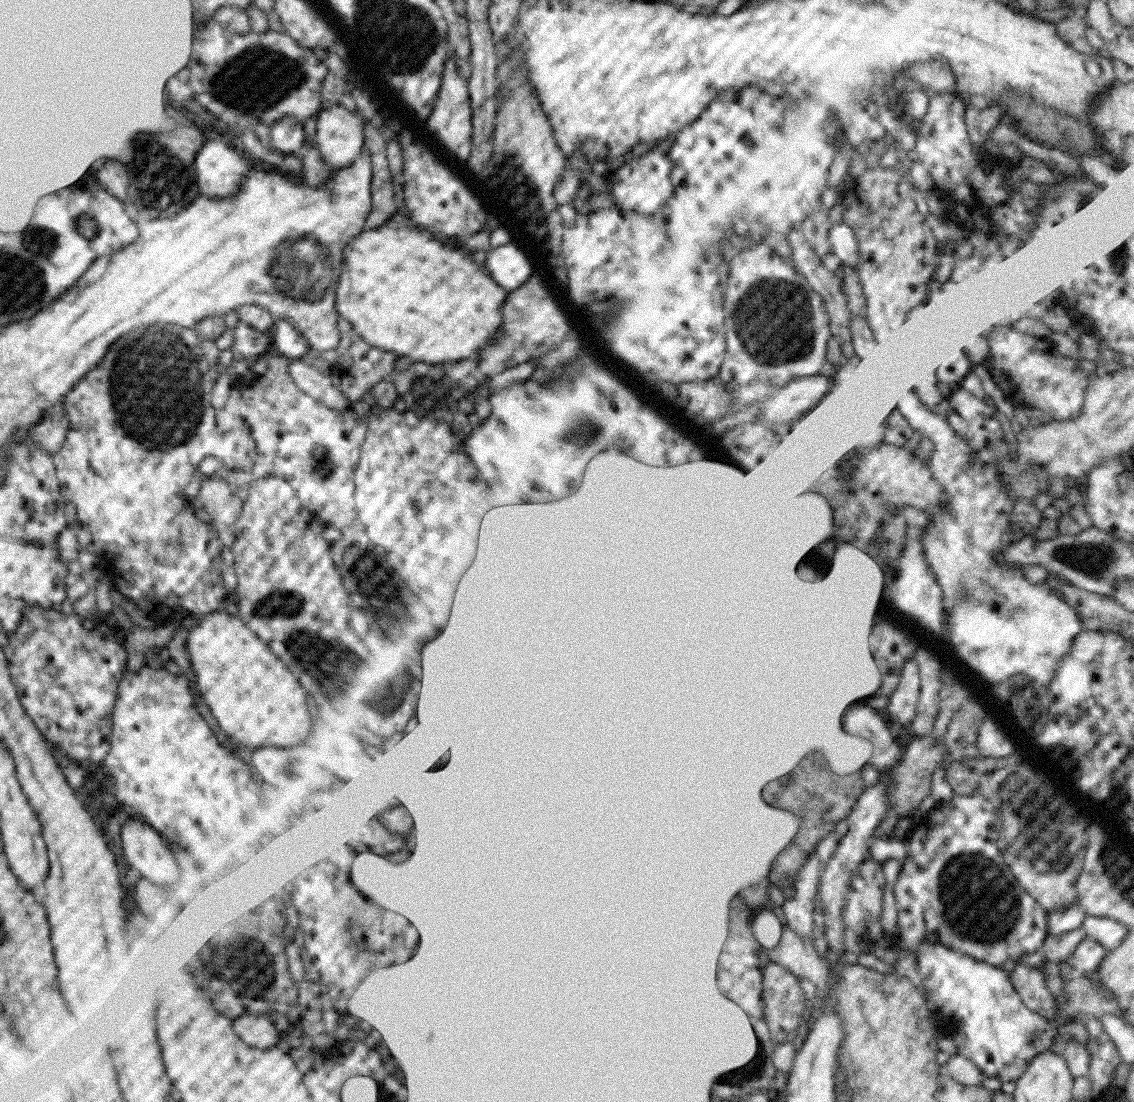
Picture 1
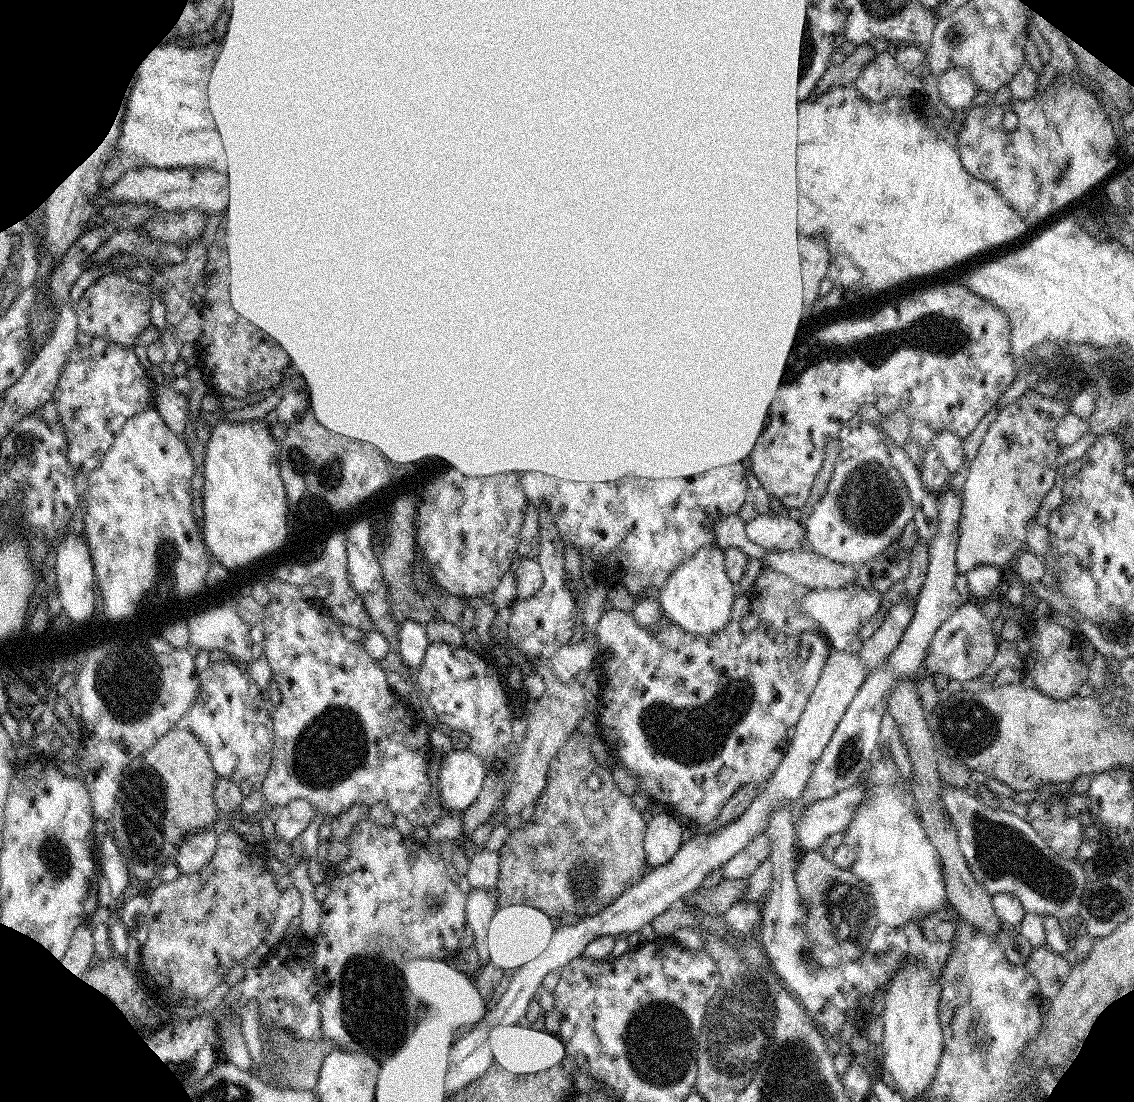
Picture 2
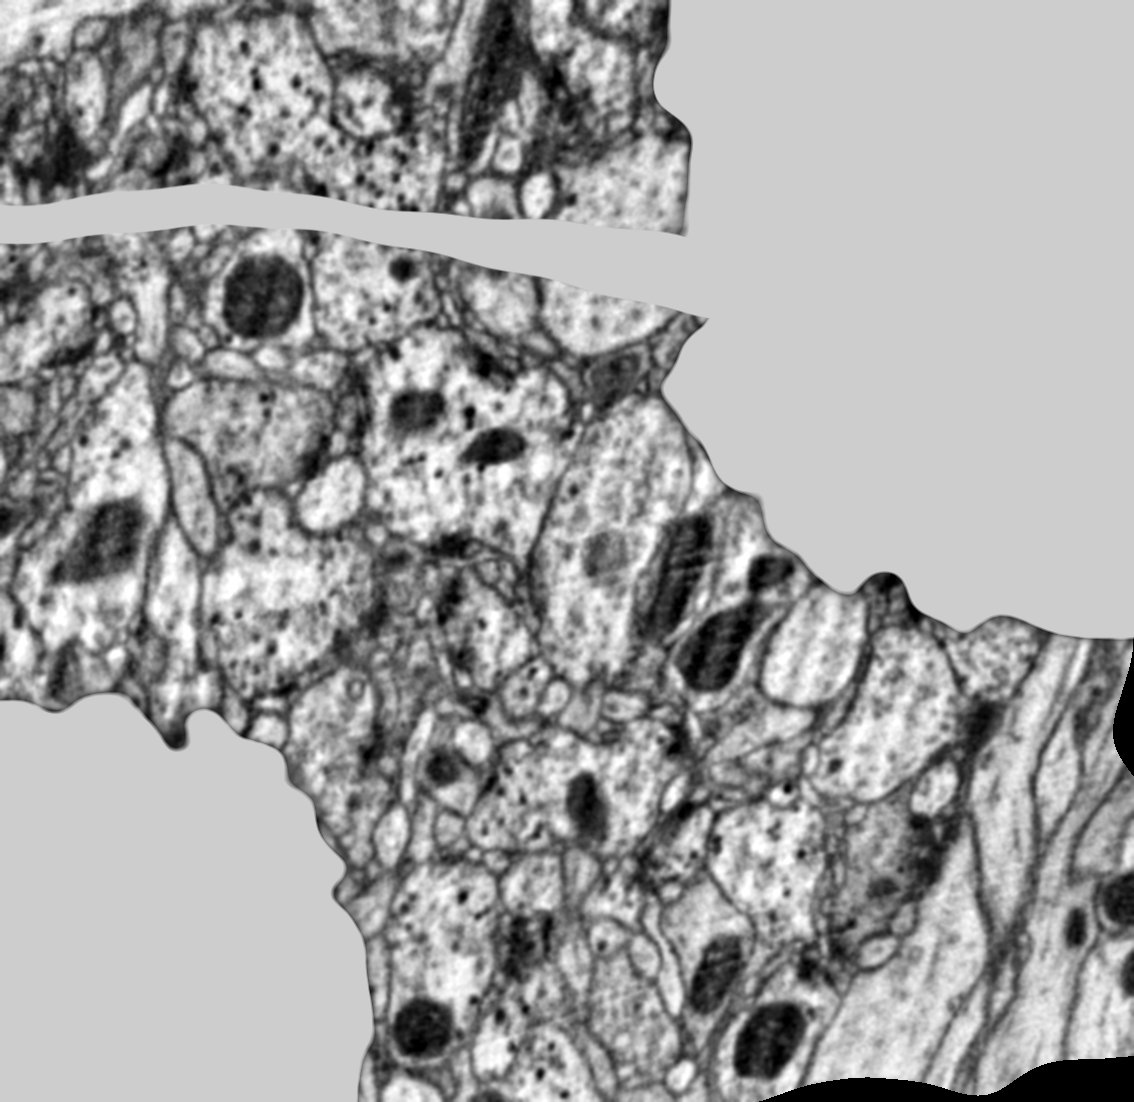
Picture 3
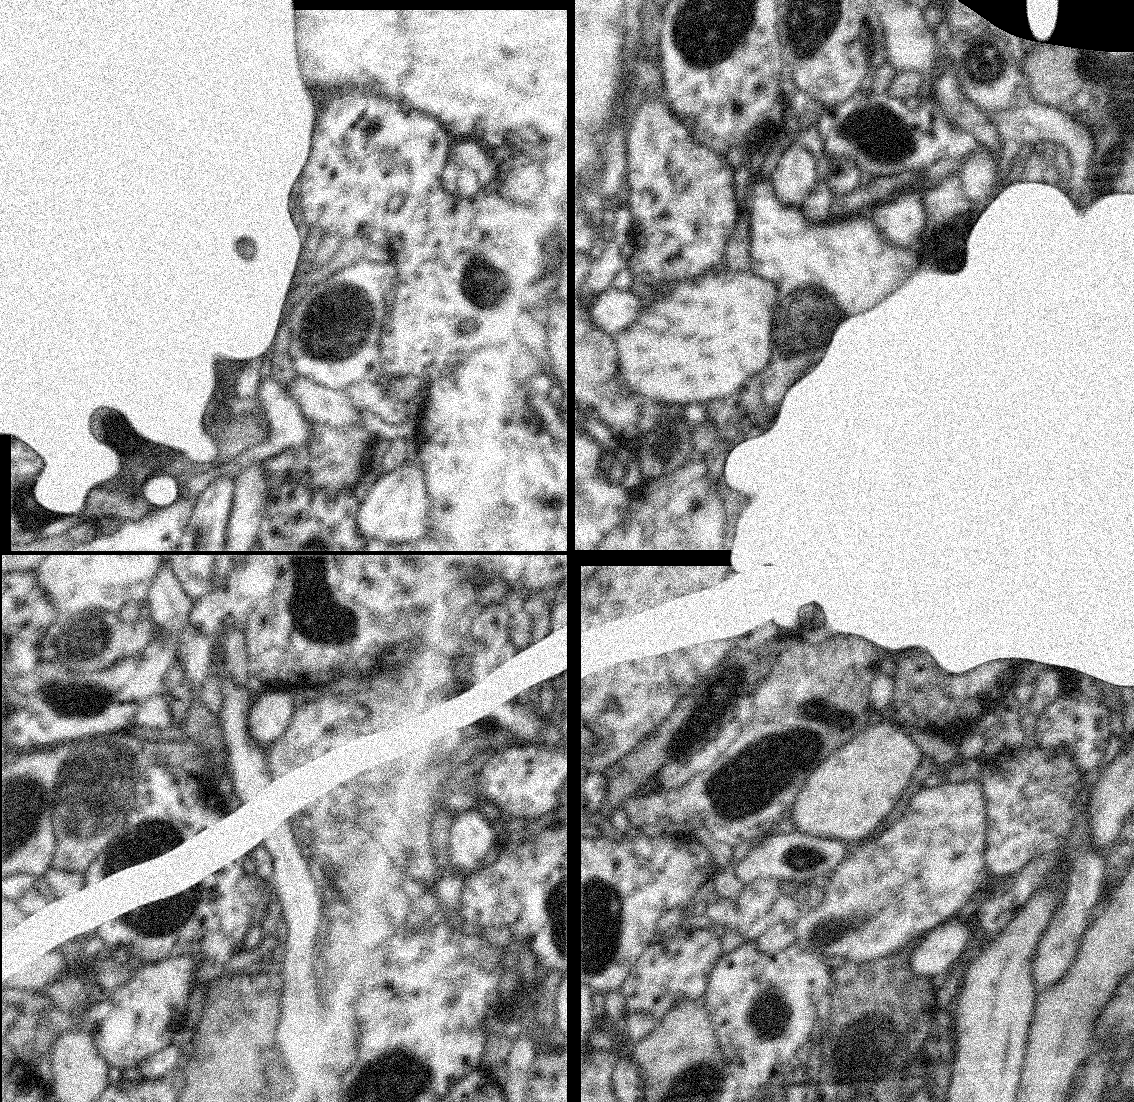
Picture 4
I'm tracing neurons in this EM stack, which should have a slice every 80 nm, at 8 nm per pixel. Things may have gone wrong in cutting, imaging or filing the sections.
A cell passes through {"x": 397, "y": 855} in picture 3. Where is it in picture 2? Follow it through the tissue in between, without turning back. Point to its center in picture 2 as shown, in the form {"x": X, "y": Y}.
{"x": 480, "y": 909}

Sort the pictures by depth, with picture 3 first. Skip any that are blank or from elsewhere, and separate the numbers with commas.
3, 1, 4, 2

